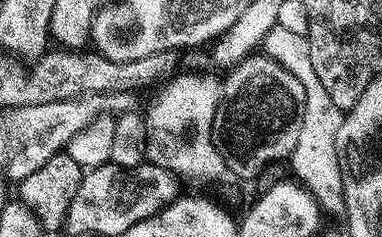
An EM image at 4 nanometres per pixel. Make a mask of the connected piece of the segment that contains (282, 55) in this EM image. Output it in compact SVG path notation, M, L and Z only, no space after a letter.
M275 26L267 33L263 51L283 69L287 69L287 73L291 73L295 77L295 81L299 81L299 85L303 85L305 108L301 114L299 141L291 156L292 174L295 176L296 182L300 183L302 187L306 187L315 197L315 201L328 218L330 215L337 221L344 220L347 205L343 201L343 177L339 169L339 153L337 152L337 134L343 112L339 109L339 105L335 105L335 101L331 101L327 89L323 89L318 75L315 74L315 69L311 65L308 38Z

